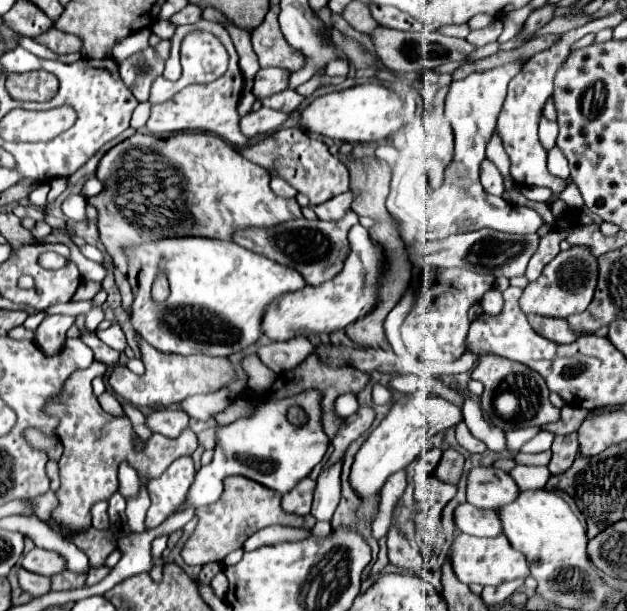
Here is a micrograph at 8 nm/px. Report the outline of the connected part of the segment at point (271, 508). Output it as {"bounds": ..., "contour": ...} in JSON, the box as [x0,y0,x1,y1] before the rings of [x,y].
{"bounds":[181,477,317,565],"contour":[[[227,477],[223,481],[223,495],[219,497],[219,501],[207,507],[199,507],[195,515],[199,517],[199,523],[181,549],[181,557],[187,565],[205,565],[211,561],[221,563],[231,551],[241,549],[255,531],[267,525],[291,525],[311,529],[317,522],[311,514],[299,516],[285,513],[281,509],[281,495],[277,491],[271,491],[269,487],[263,487],[261,483],[255,483],[247,477]]]}

